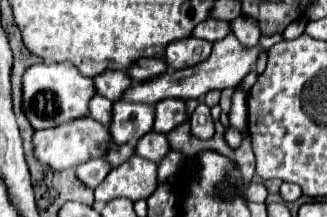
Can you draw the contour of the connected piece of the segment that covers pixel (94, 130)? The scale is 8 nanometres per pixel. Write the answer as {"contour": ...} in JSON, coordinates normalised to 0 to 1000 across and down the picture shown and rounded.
{"contour":[[[257,530],[245,548],[220,548],[220,567],[196,567],[165,594],[135,594],[135,604],[104,604],[98,622],[98,677],[104,677],[104,724],[128,751],[147,760],[159,788],[196,788],[220,779],[257,742],[312,724],[330,696],[336,622],[324,576],[300,567],[275,530]]]}

